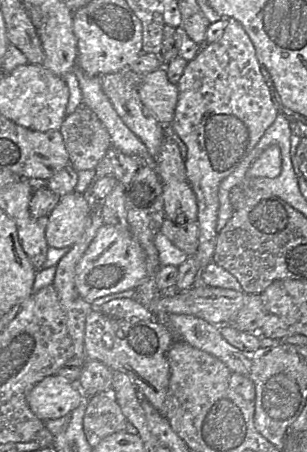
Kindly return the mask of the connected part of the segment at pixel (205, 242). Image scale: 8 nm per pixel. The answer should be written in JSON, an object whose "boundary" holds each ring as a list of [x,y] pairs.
{"boundary":[[[228,19],[222,37],[215,42],[203,45],[194,59],[187,62],[184,72],[177,82],[178,101],[170,129],[186,145],[184,158],[186,179],[195,193],[199,227],[199,245],[194,257],[197,261],[197,274],[212,262],[218,218],[218,189],[221,181],[230,175],[257,145],[265,131],[279,114],[269,86],[261,71],[256,51],[248,34],[236,20]]]}

